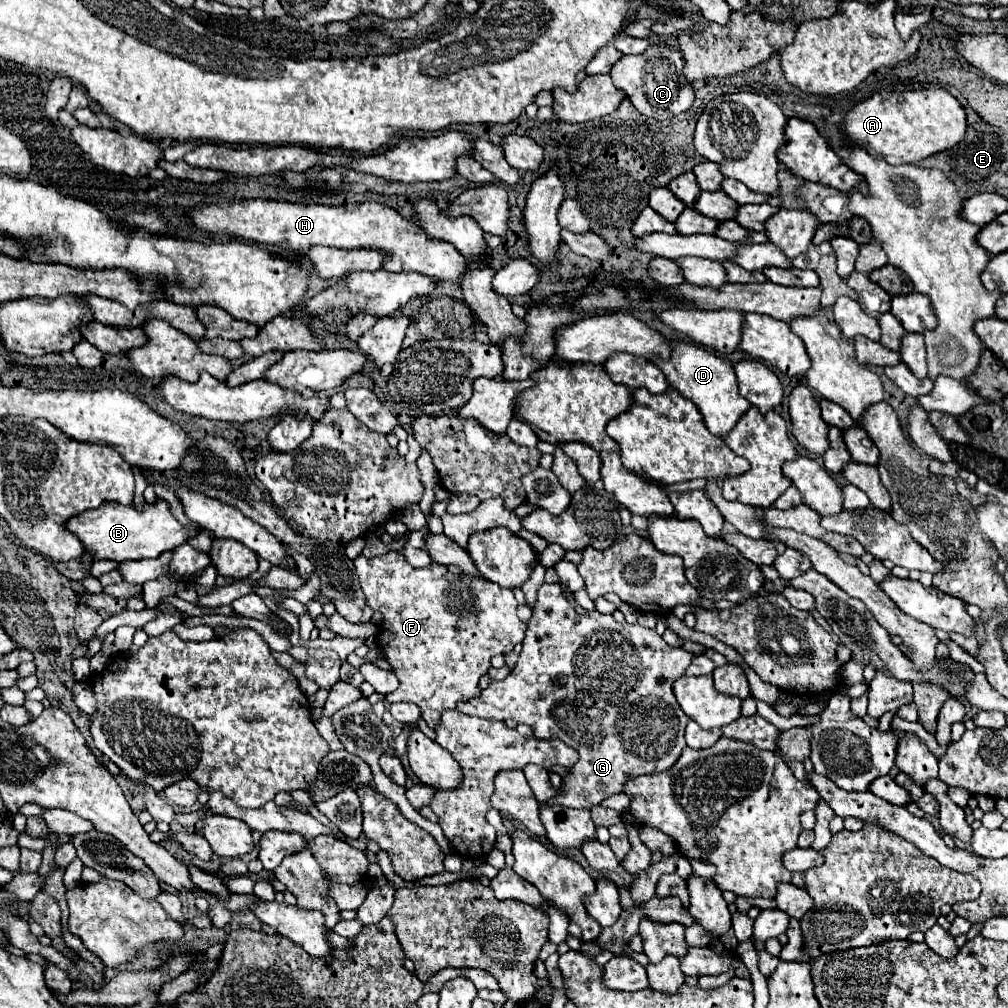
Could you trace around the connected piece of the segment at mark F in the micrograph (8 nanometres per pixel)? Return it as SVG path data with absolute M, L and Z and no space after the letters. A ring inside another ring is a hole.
M390 551L382 557L364 557L358 555L356 571L360 579L360 587L366 595L366 605L374 611L382 613L380 633L378 633L378 649L382 651L384 659L390 663L392 671L400 679L400 687L386 695L390 703L406 701L416 703L422 709L422 719L428 727L436 729L442 717L442 711L456 709L460 701L470 701L480 695L478 681L490 669L490 659L494 655L506 655L524 639L526 623L522 623L516 615L518 602L510 589L498 589L498 585L482 579L482 577L466 577L462 573L452 573L446 565L432 563L422 569L414 569L406 563L400 551ZM468 583L468 595L472 597L474 609L462 607L456 611L454 595L462 591L462 585Z

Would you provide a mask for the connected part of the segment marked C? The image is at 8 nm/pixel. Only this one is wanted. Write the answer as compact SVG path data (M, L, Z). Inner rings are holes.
M650 45L642 55L624 55L610 71L610 77L618 89L626 93L632 105L654 119L672 119L690 109L694 103L694 89L682 73L684 57L678 49L668 45Z

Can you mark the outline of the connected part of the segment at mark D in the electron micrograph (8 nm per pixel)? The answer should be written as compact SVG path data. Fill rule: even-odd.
M674 341L670 359L660 361L658 357L654 357L652 361L662 369L668 383L672 385L672 389L676 389L680 395L684 395L698 407L710 433L714 433L718 437L728 435L730 429L738 423L738 419L750 409L750 403L738 393L734 365L730 361L724 361L724 359L712 355L706 349L700 349L690 343Z

